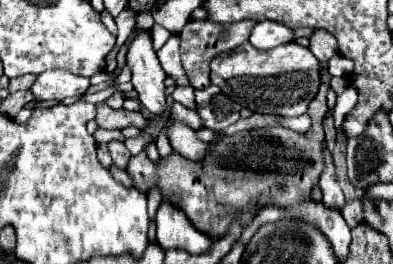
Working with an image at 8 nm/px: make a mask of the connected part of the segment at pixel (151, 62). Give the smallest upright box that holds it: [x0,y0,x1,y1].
[127,29,167,117]

